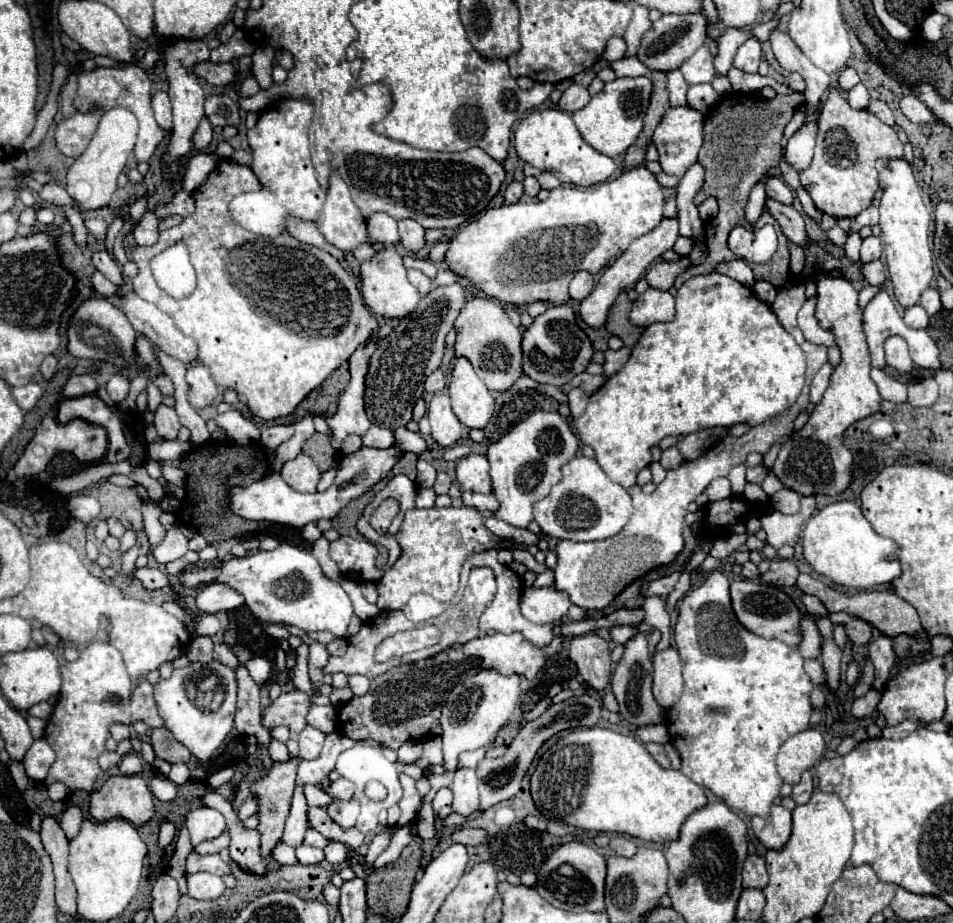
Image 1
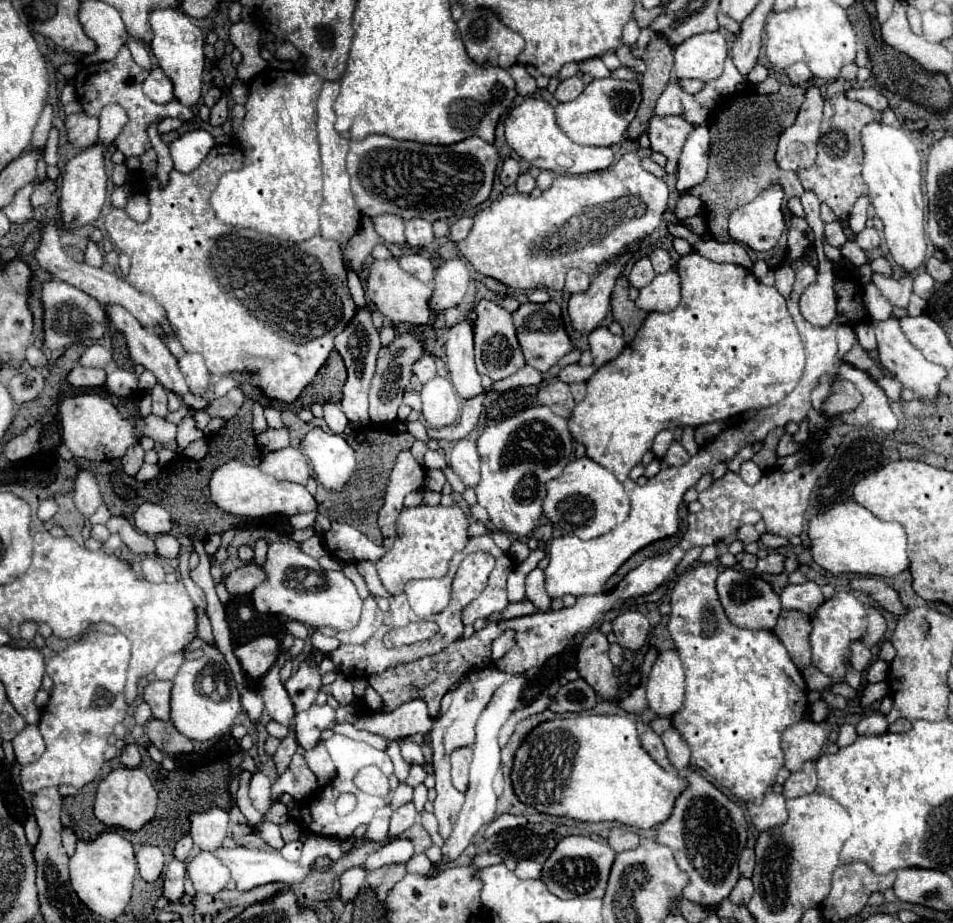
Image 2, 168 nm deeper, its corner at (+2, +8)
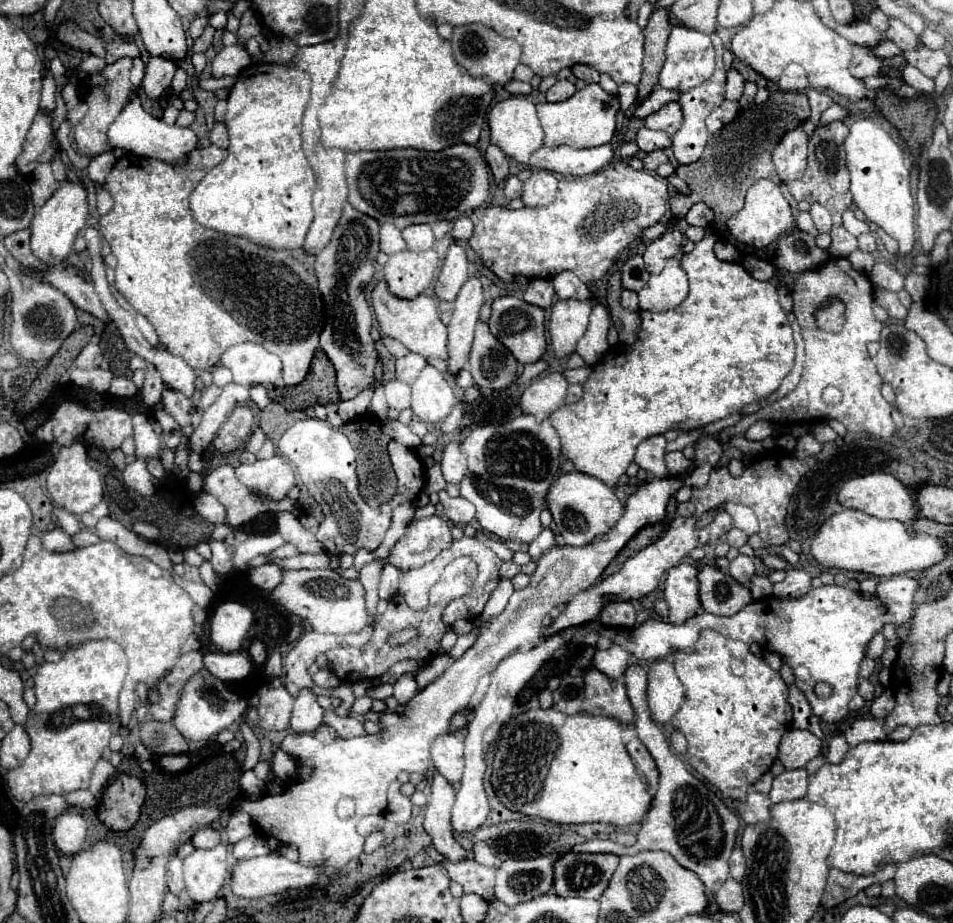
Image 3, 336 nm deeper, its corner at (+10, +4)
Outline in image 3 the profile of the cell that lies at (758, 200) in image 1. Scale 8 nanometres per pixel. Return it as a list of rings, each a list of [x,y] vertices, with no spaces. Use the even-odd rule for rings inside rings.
[[[803,124],[781,138],[773,150],[773,164],[781,180],[795,180],[803,176],[807,166],[807,142],[809,136]]]

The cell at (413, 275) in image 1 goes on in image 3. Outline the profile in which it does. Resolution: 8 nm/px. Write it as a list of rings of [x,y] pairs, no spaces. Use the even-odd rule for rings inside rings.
[[[435,250],[397,252],[389,256],[389,262],[383,268],[383,278],[395,296],[415,298],[431,284],[437,264],[439,258]]]

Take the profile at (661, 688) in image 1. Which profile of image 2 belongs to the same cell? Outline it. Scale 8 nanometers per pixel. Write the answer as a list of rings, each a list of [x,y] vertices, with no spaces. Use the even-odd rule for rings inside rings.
[[[677,650],[657,656],[647,682],[647,702],[657,716],[673,716],[685,698],[685,672]]]

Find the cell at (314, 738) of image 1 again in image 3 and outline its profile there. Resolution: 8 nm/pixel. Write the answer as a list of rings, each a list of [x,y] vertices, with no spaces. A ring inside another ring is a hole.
[[[301,690],[299,696],[295,698],[289,728],[295,734],[309,734],[321,726],[321,720],[323,720],[323,708],[317,704],[315,694],[311,694],[309,690]]]

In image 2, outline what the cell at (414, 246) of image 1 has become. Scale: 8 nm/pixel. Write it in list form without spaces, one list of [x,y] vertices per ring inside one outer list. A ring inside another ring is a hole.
[[[413,218],[405,224],[405,238],[407,238],[407,244],[415,246],[415,248],[425,248],[429,246],[435,236],[433,236],[433,228],[431,228],[431,222],[423,220],[423,218]]]

